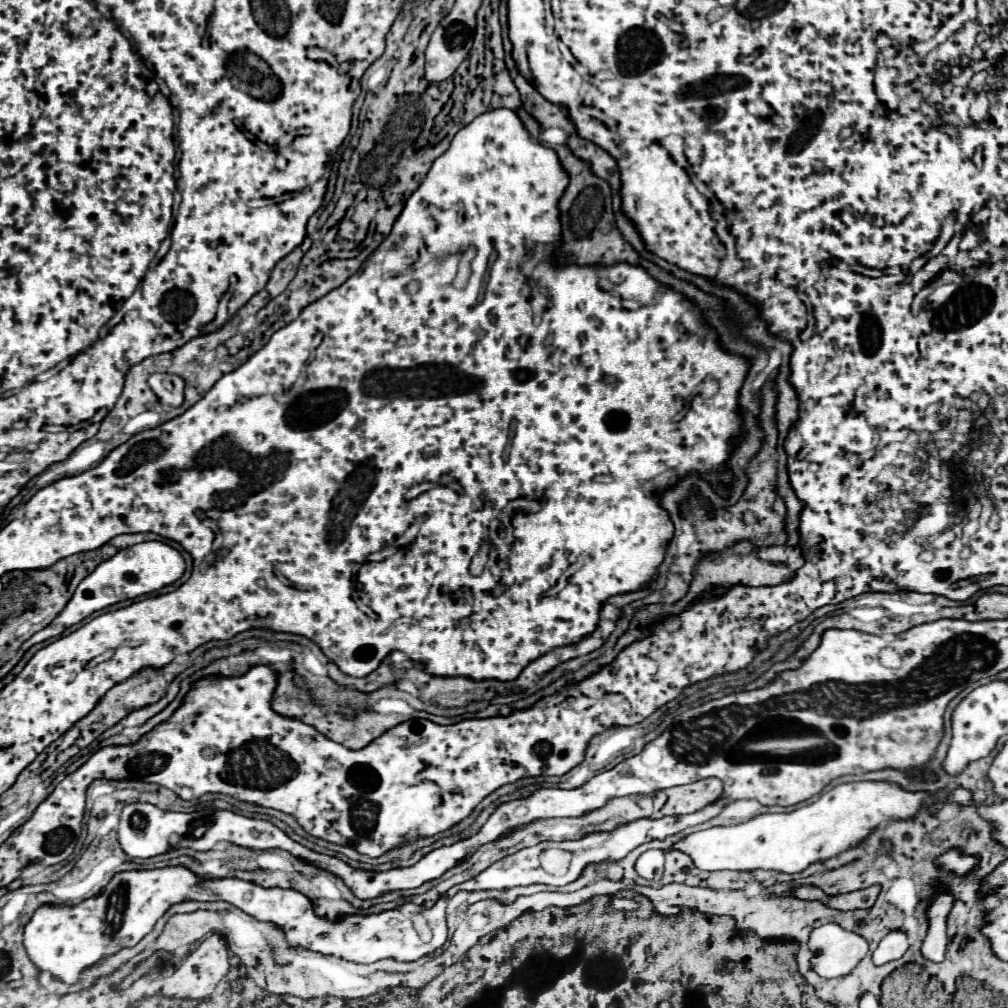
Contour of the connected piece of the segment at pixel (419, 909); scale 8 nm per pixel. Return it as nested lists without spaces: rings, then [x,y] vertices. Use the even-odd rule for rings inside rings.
[[[176,865],[116,873],[98,895],[88,897],[78,905],[40,905],[24,927],[24,947],[28,951],[28,957],[40,971],[48,971],[56,979],[70,985],[78,981],[82,969],[94,965],[104,955],[112,955],[122,947],[136,945],[146,933],[152,931],[154,923],[166,913],[172,903],[184,899],[228,901],[244,913],[256,917],[258,921],[272,921],[280,925],[292,947],[336,955],[354,963],[374,963],[384,957],[394,957],[398,961],[416,961],[440,949],[448,937],[444,919],[444,909],[448,903],[446,895],[442,895],[432,907],[404,903],[396,909],[380,911],[374,915],[344,915],[330,921],[318,917],[314,913],[312,901],[294,889],[266,889],[236,877],[202,879],[186,867]],[[414,913],[420,913],[424,917],[430,933],[418,933],[414,929]]]

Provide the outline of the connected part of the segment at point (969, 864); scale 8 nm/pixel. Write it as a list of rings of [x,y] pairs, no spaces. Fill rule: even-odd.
[[[948,851],[936,859],[936,863],[948,871],[972,871],[972,867],[978,863],[974,857],[964,857],[960,851]]]

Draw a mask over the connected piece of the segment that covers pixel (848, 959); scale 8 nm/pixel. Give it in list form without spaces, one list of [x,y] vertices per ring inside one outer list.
[[[836,923],[814,929],[808,947],[814,953],[810,959],[812,969],[826,979],[848,975],[868,955],[868,941]]]

